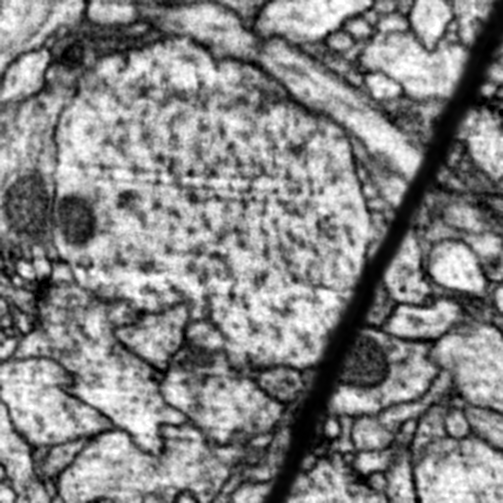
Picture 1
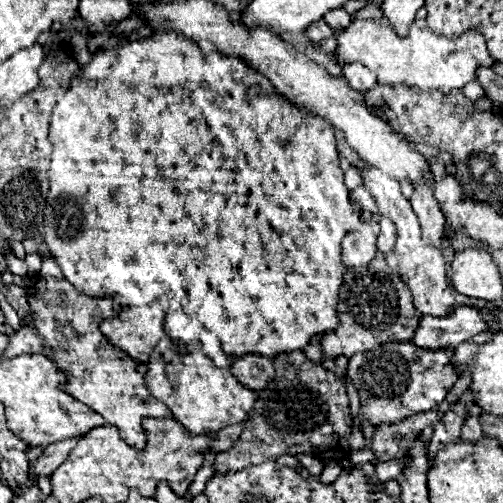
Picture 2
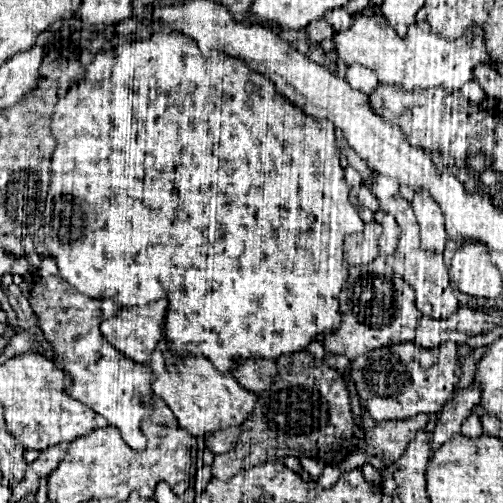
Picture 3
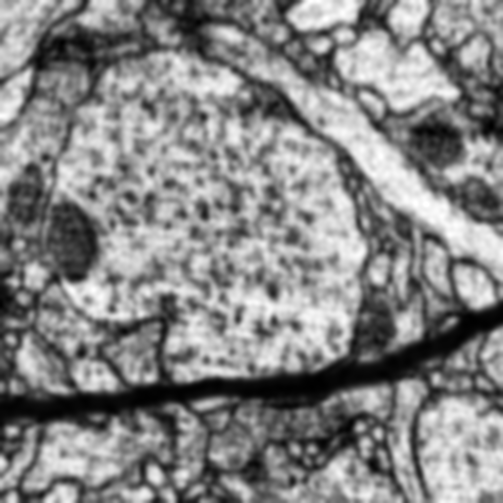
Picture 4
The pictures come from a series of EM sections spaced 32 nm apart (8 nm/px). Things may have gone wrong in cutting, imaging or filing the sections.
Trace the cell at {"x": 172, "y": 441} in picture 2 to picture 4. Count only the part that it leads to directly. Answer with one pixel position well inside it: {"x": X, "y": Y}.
{"x": 71, "y": 449}

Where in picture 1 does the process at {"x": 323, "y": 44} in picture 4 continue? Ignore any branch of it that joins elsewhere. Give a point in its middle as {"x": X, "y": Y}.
{"x": 341, "y": 42}

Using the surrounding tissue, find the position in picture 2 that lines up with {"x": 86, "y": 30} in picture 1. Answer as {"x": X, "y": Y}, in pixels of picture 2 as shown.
{"x": 78, "y": 26}

